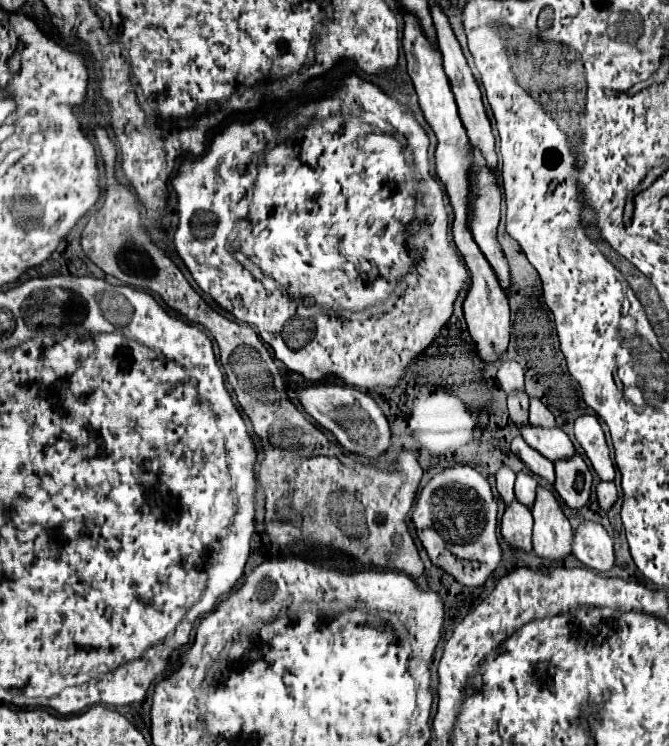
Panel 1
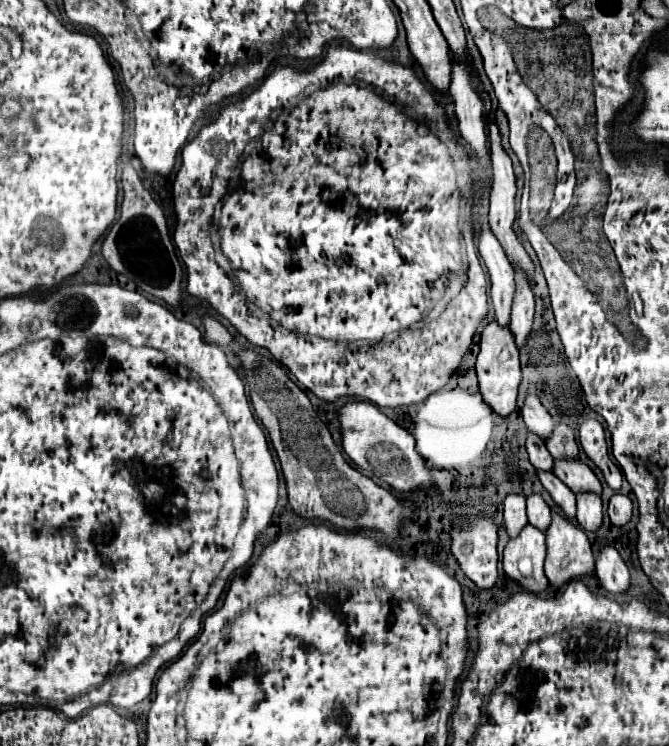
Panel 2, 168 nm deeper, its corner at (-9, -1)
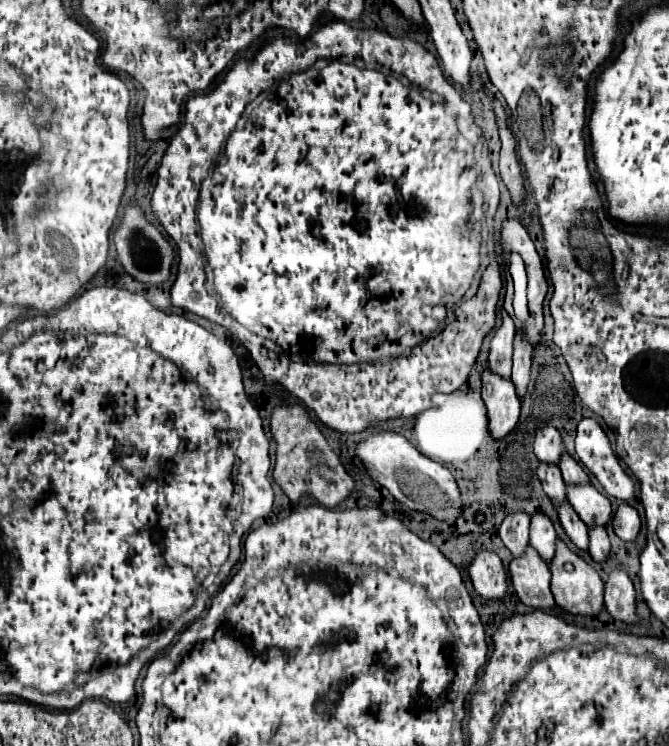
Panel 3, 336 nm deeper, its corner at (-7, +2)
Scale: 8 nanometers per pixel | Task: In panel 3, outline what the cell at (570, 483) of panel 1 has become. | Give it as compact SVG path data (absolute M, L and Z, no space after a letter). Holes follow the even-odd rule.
M592 526L592 528L588 528L588 536L590 536L590 544L588 544L590 556L592 556L596 562L606 560L608 552L610 552L610 542L608 542L606 528Z

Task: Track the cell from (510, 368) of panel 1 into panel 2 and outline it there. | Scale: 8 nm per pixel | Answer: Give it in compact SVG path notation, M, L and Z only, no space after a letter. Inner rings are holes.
M530 395L524 403L524 409L522 409L522 417L524 417L524 423L528 427L530 433L538 435L544 443L550 439L552 431L554 431L554 421L552 417L548 415L548 411L542 407L542 403L538 401L536 395Z

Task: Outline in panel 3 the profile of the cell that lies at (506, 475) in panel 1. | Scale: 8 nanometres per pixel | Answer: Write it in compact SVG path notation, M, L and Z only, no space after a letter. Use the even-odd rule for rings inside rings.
M512 512L504 518L502 526L498 528L502 542L514 556L520 556L528 544L528 524L530 516L526 512Z

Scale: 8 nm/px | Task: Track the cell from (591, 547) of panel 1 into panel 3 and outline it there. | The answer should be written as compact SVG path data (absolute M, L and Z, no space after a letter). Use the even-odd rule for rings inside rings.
M612 570L606 584L604 584L604 604L606 610L618 618L624 620L628 624L636 622L636 614L634 614L634 604L636 604L636 596L634 596L634 584L628 578L628 574L624 570Z

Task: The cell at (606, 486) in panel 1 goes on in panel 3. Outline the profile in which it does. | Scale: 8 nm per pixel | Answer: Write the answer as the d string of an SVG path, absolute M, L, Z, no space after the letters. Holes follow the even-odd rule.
M620 502L618 510L614 512L612 526L614 526L614 532L622 540L626 540L626 542L634 540L640 532L640 516L638 516L636 508L632 508L628 502Z

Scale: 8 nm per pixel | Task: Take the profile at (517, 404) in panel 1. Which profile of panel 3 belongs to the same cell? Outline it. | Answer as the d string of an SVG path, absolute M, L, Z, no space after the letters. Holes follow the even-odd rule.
M538 464L538 470L536 470L542 486L544 486L544 492L548 494L548 498L552 502L562 502L566 500L566 492L564 492L564 480L562 480L562 474L560 474L560 468L554 466L554 464Z

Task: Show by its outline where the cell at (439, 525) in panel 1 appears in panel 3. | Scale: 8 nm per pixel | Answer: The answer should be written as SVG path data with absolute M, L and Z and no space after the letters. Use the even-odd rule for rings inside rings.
M476 550L468 566L474 590L484 598L502 598L506 594L506 570L496 552Z

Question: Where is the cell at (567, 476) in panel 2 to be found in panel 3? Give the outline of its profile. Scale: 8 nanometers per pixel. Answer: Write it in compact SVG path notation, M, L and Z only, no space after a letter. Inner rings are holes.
M566 484L568 502L574 506L578 516L586 522L586 526L592 524L606 524L610 520L610 500L602 496L592 484Z

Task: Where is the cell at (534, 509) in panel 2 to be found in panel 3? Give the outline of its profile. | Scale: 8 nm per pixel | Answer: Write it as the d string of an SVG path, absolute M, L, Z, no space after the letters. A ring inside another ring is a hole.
M538 510L530 522L530 544L540 552L540 556L546 562L550 562L554 556L554 542L556 542L556 530L550 518L542 510Z

